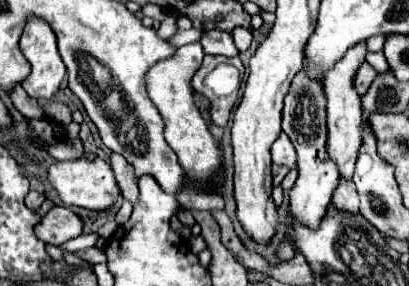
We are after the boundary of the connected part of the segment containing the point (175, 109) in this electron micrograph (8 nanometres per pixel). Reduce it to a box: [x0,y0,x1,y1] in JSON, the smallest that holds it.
[148,42,224,210]

